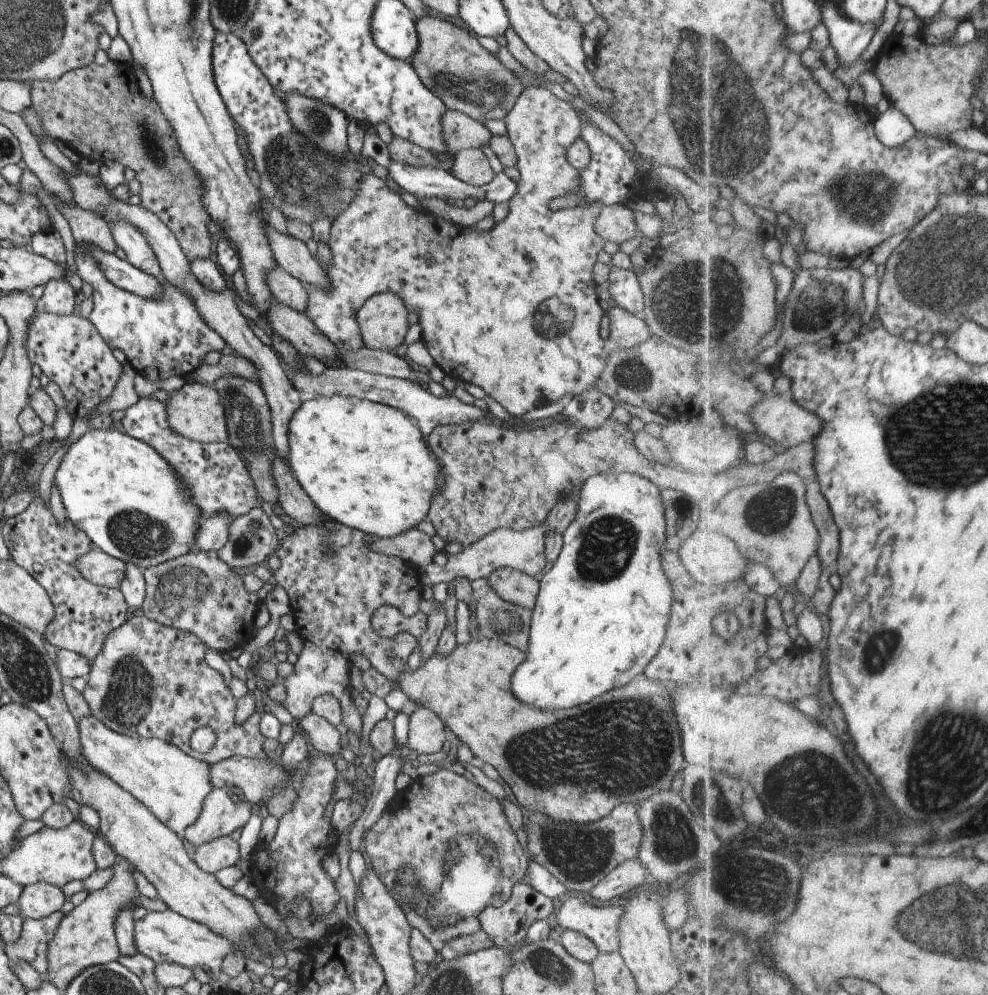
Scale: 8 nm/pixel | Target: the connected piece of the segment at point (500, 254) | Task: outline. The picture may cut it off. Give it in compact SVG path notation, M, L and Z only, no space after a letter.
M525 87L517 96L513 108L507 112L503 118L508 139L511 141L515 152L515 165L519 172L519 180L515 185L515 194L508 200L508 212L501 222L495 223L489 230L475 230L470 233L467 228L457 226L449 220L444 220L431 212L424 210L412 210L403 199L387 187L384 180L379 179L375 175L363 174L357 180L357 194L355 198L349 202L349 206L339 212L335 216L335 220L330 223L329 240L327 245L331 251L331 264L321 264L325 278L329 280L329 290L319 290L315 286L305 286L307 292L307 306L305 306L305 314L307 318L315 324L315 328L331 342L339 353L344 351L359 350L363 348L363 340L359 334L359 328L355 322L355 313L367 298L373 294L383 292L393 292L395 296L401 298L401 302L405 304L407 310L415 310L417 312L417 320L421 326L420 340L425 344L428 353L431 355L433 362L437 365L445 375L454 377L468 384L479 386L489 398L493 398L505 412L512 417L525 414L542 407L551 402L561 399L565 394L572 396L583 394L586 390L594 388L599 374L605 368L605 358L611 352L630 348L635 348L637 344L643 344L650 337L650 328L646 321L640 316L629 314L625 310L621 310L615 306L610 315L610 332L607 338L601 336L599 332L599 322L603 312L599 306L597 295L595 294L596 283L591 276L591 268L595 264L597 252L601 250L602 238L595 232L593 222L597 218L597 214L601 212L603 206L601 204L583 204L583 206L573 206L573 208L561 208L561 210L552 209L552 201L559 198L567 192L575 192L579 186L579 171L575 170L566 160L567 148L571 143L580 136L579 128L581 128L578 116L573 107L563 100L555 97L544 87Z

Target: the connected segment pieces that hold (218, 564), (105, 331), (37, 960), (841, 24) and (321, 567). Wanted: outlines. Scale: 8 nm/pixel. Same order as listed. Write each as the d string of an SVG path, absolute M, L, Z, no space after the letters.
M217 551L191 552L144 568L143 616L169 628L191 632L206 647L230 653L255 637L253 624L261 601L243 588L243 578L217 558Z
M75 243L73 260L76 267L76 281L83 280L83 282L91 286L93 308L88 317L91 324L97 330L99 336L103 338L103 342L111 349L119 348L125 355L126 363L133 370L136 370L139 375L147 378L147 380L158 382L171 378L171 376L186 377L187 374L191 374L191 372L201 365L206 353L215 350L222 353L227 348L223 340L211 330L210 326L207 326L206 322L203 322L203 319L199 316L199 312L197 312L197 308L195 308L195 304L191 302L191 298L185 292L181 292L179 288L171 286L162 276L158 279L163 281L163 284L161 284L161 296L159 296L163 300L139 298L139 296L135 296L135 294L129 291L117 288L109 278L103 276L103 272L99 270L97 260L87 250L85 243Z
M57 910L47 918L24 919L19 938L13 944L3 943L3 952L5 952L11 968L12 964L23 960L40 977L44 978L47 972L47 944L51 942L63 916L65 915Z
M837 4L823 6L822 10L823 23L828 30L830 44L835 47L841 66L843 68L855 66L869 48L877 30L883 26L886 16L883 16L879 22L863 24L863 22L845 18L837 10Z
M327 514L321 516L325 522L293 528L274 551L280 566L273 571L273 578L289 596L294 630L302 640L302 650L292 664L293 672L280 680L285 688L285 698L280 703L291 718L299 721L312 712L311 702L317 696L331 695L337 698L343 712L341 730L359 736L362 720L355 712L350 692L352 655L358 653L367 658L371 667L397 687L397 676L406 669L408 656L418 647L418 640L406 632L387 640L380 637L371 630L371 614L379 606L392 606L403 616L411 616L419 610L423 590L415 566L369 548L373 535L343 526Z

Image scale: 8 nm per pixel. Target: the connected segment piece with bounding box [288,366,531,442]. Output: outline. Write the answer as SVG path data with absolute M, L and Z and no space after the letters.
M340 366L339 368L324 368L319 376L309 372L291 372L288 371L291 386L299 392L301 401L323 396L342 396L367 399L371 402L381 403L391 408L401 410L417 420L424 441L428 439L428 434L438 425L466 426L478 425L480 422L486 422L497 428L511 428L513 432L525 432L531 430L528 422L522 422L516 419L504 421L492 416L487 409L481 410L473 404L466 404L458 400L453 394L448 396L433 396L423 385L420 385L415 379L401 379L397 377L388 377L375 373L366 373L357 369Z

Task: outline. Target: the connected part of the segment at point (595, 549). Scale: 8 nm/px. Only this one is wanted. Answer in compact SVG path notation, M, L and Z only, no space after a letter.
M599 473L589 476L583 486L579 488L579 496L576 499L577 512L571 524L562 532L561 550L557 558L552 562L551 568L538 581L538 593L531 611L529 638L527 639L527 652L525 660L513 670L509 678L509 690L515 696L515 700L539 708L539 710L565 710L579 704L587 704L595 696L610 691L631 682L642 674L647 663L659 650L667 631L669 622L669 612L671 612L671 602L673 594L671 584L667 576L663 576L663 570L659 566L659 550L665 540L665 508L661 504L659 488L649 482L647 478L637 474L625 473Z

